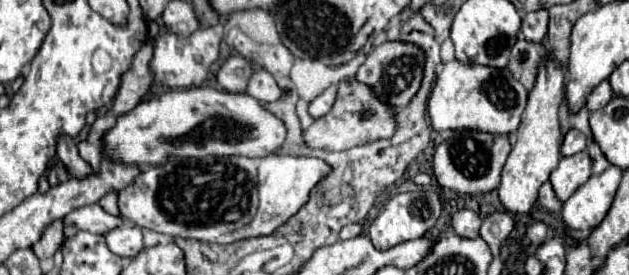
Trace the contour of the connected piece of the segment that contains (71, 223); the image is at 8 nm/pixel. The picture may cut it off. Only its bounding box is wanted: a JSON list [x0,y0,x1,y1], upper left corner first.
[63,204,123,240]

